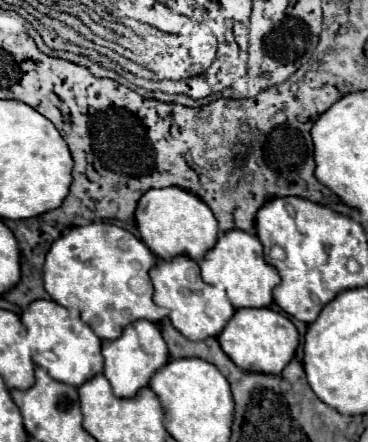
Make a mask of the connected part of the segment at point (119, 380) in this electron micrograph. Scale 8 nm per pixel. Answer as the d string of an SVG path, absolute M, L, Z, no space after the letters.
M136 320L128 324L120 338L104 340L102 342L102 356L104 356L104 376L108 378L112 390L120 398L132 398L140 388L144 388L156 368L168 362L168 348L160 334L158 324L150 320Z

